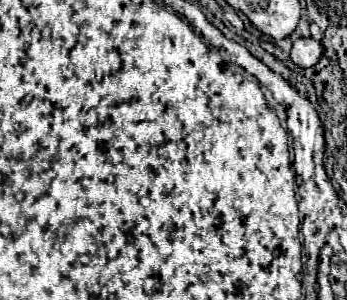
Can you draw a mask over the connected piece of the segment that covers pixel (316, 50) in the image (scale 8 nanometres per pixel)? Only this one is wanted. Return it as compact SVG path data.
M297 39L291 49L291 61L297 67L313 67L321 59L323 47L315 39Z

